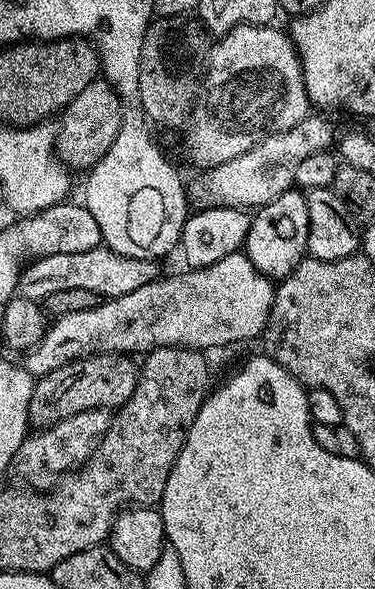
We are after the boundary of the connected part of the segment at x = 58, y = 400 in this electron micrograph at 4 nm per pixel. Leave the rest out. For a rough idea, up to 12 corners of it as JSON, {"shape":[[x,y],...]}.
{"shape":[[103,352],[40,377],[30,425],[51,427],[83,410],[131,398],[132,355]]}

